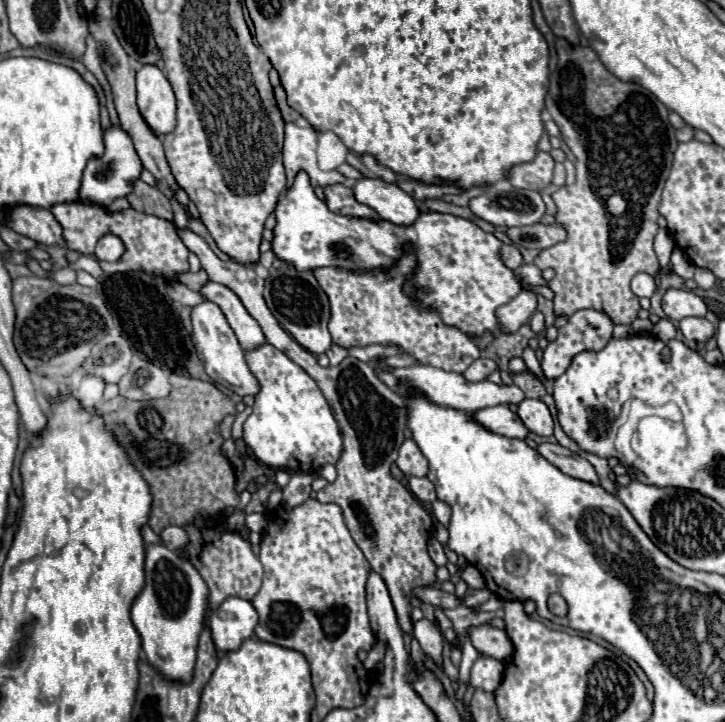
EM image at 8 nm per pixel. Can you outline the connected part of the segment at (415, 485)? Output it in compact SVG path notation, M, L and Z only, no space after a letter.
M410 478L408 480L412 494L422 502L422 504L432 504L436 500L436 492L432 482L428 482L428 478Z

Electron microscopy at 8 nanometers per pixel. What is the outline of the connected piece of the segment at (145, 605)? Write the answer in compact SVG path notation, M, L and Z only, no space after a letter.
M146 544L146 584L132 602L132 622L142 638L142 648L152 666L166 678L188 682L196 662L196 646L202 620L208 610L208 588L198 570L184 558L162 544Z

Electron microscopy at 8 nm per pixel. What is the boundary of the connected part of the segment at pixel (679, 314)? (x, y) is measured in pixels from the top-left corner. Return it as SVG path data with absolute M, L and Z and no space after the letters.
M668 290L662 298L662 308L664 314L672 320L678 322L688 316L706 316L708 308L700 296L696 296L692 290Z

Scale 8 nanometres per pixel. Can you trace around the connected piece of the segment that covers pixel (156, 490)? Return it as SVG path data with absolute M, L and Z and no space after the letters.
M170 376L172 392L168 398L150 400L150 402L132 402L128 398L116 396L98 404L92 414L104 418L106 430L114 436L114 440L122 446L124 454L132 462L132 466L142 474L142 478L150 486L152 494L152 510L148 518L148 526L158 534L164 526L176 524L182 526L184 522L192 522L196 514L218 516L228 506L238 506L240 494L234 492L236 476L232 476L230 462L222 456L220 444L222 436L218 434L218 424L224 416L236 414L236 404L222 394L212 382L188 378L188 376Z

